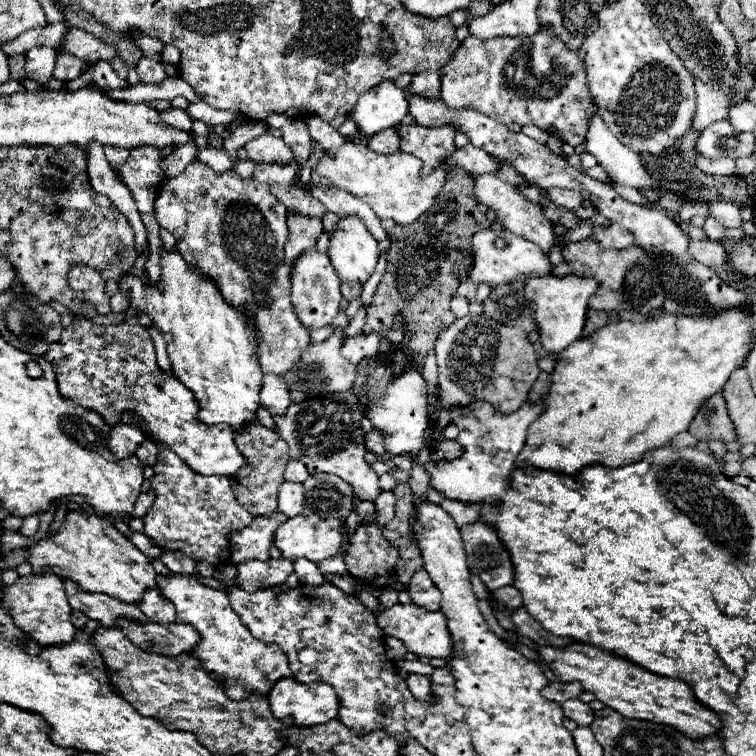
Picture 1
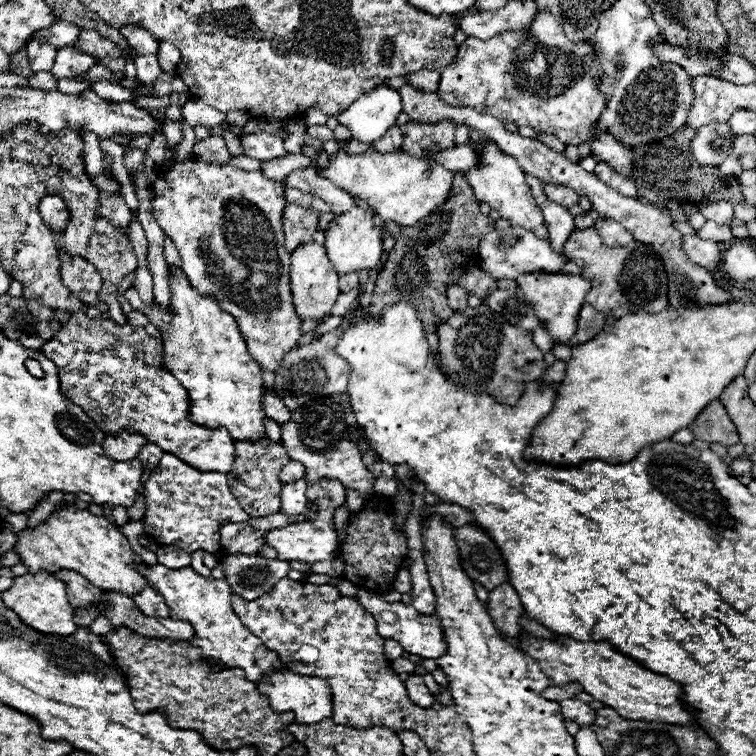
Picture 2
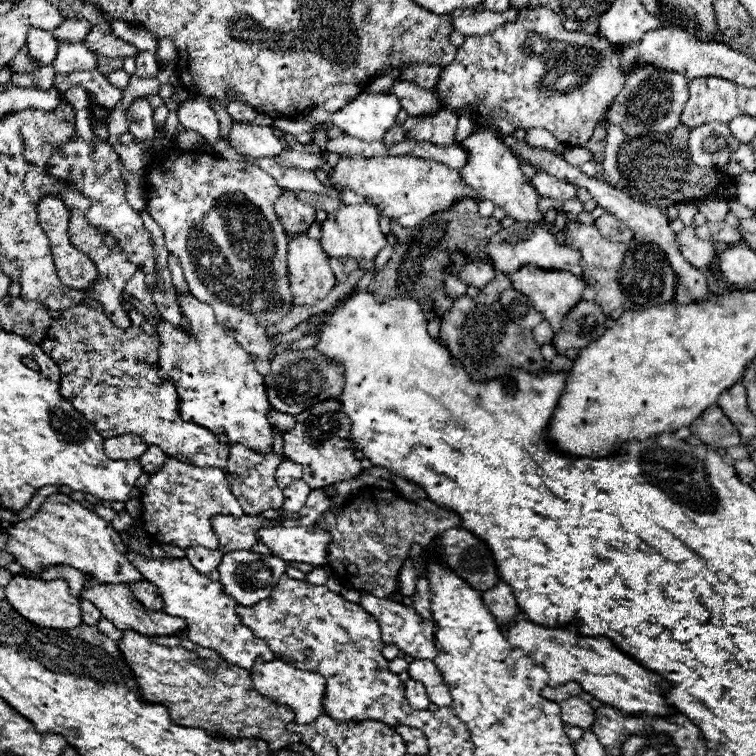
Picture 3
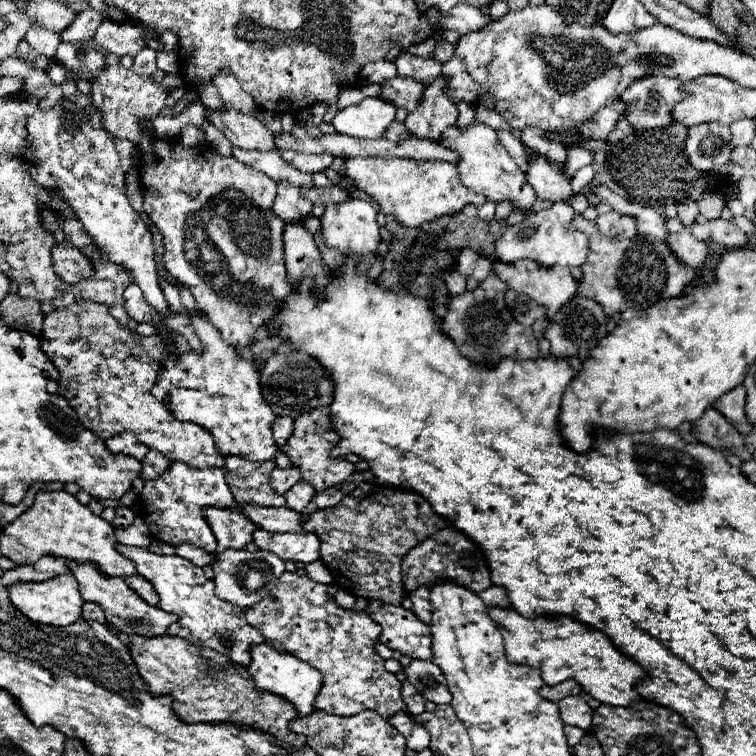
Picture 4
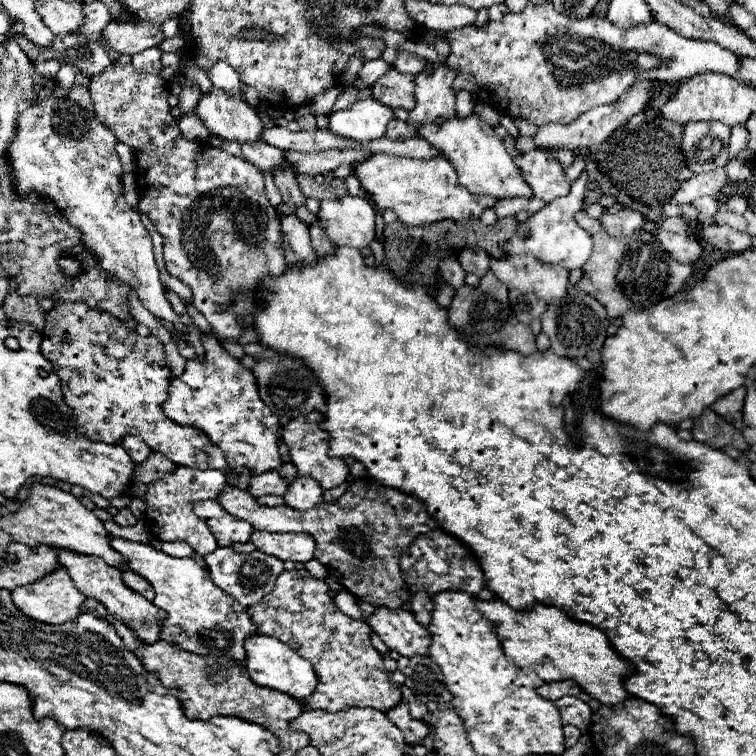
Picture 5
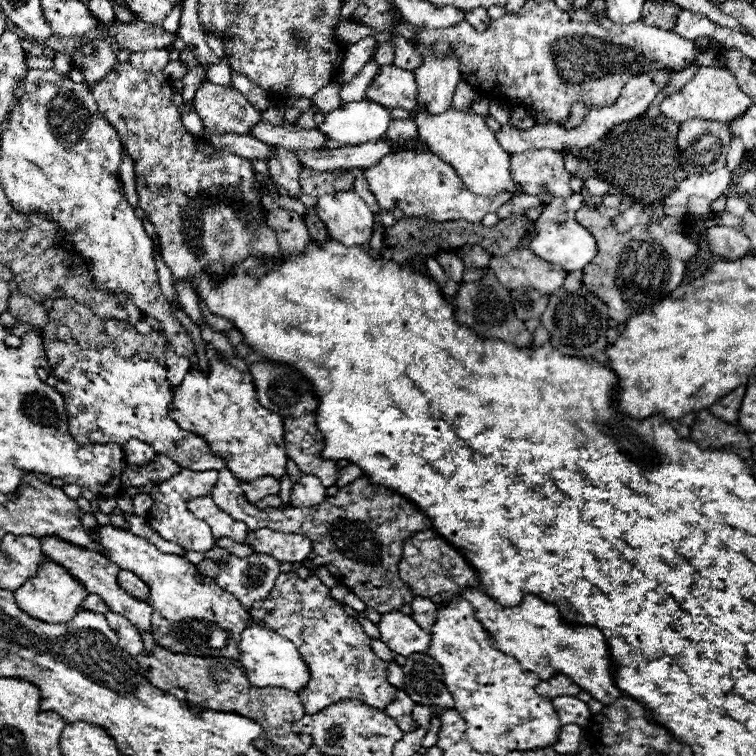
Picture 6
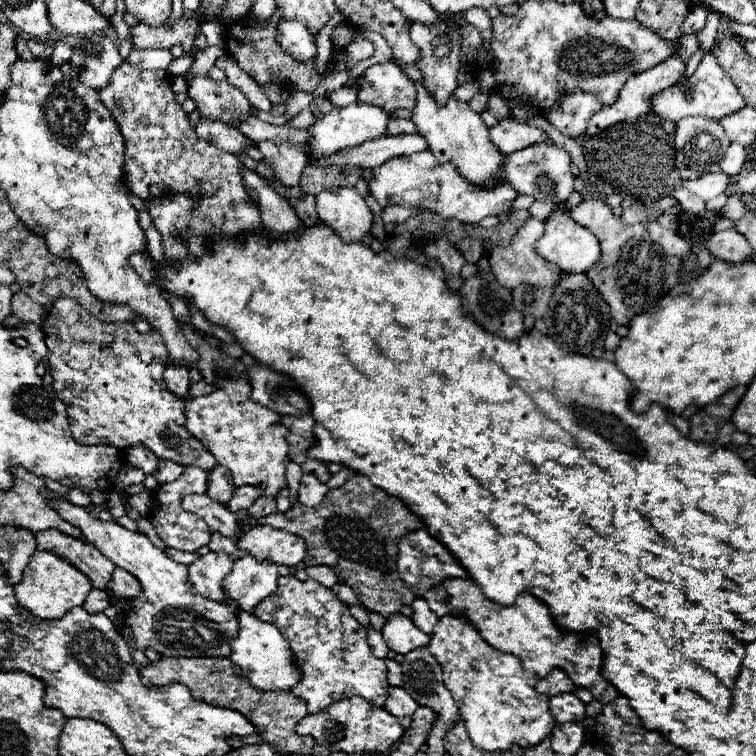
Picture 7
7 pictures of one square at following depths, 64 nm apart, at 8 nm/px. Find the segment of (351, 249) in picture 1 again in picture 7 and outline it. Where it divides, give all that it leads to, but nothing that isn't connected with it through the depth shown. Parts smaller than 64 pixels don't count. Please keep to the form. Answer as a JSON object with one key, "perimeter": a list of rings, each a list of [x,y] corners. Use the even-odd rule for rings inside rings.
{"perimeter":[[[340,186],[316,194],[318,218],[328,224],[346,244],[368,236],[372,212],[354,186]]]}

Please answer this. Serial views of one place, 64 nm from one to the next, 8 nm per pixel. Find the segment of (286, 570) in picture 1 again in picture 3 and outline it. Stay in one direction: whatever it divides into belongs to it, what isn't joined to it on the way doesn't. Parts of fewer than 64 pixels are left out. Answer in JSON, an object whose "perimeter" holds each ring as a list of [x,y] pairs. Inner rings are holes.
{"perimeter":[[[236,550],[236,552],[226,552],[216,570],[220,572],[218,582],[224,584],[224,590],[228,592],[228,596],[232,596],[236,604],[248,606],[270,596],[272,588],[278,584],[280,576],[286,572],[286,562],[280,560],[278,556],[264,556],[250,550]]]}

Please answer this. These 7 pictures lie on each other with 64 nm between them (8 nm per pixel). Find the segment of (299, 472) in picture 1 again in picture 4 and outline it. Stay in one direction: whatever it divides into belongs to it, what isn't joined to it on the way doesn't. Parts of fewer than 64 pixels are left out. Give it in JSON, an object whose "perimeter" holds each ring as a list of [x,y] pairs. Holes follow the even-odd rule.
{"perimeter":[[[296,466],[290,468],[290,470],[274,468],[274,470],[270,472],[270,480],[268,480],[268,482],[272,484],[272,490],[284,494],[284,492],[288,492],[288,488],[292,488],[292,484],[296,484],[300,478],[302,478],[302,476],[300,476],[300,470],[298,470]]]}

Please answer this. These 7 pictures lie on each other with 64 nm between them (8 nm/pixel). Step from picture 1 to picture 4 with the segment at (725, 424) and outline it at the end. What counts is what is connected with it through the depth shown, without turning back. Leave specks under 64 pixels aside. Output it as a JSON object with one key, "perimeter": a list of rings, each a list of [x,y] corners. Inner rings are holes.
{"perimeter":[[[708,408],[702,418],[692,422],[692,434],[700,444],[712,448],[742,448],[744,436],[714,408]]]}

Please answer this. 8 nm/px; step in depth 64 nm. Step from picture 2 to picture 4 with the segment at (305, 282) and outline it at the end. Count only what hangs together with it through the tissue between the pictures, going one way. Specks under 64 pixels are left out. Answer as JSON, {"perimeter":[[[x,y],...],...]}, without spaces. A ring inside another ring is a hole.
{"perimeter":[[[286,224],[284,226],[284,258],[288,268],[288,278],[292,284],[302,276],[316,276],[318,284],[328,282],[328,268],[320,258],[320,250],[314,244],[312,234],[302,224]]]}

